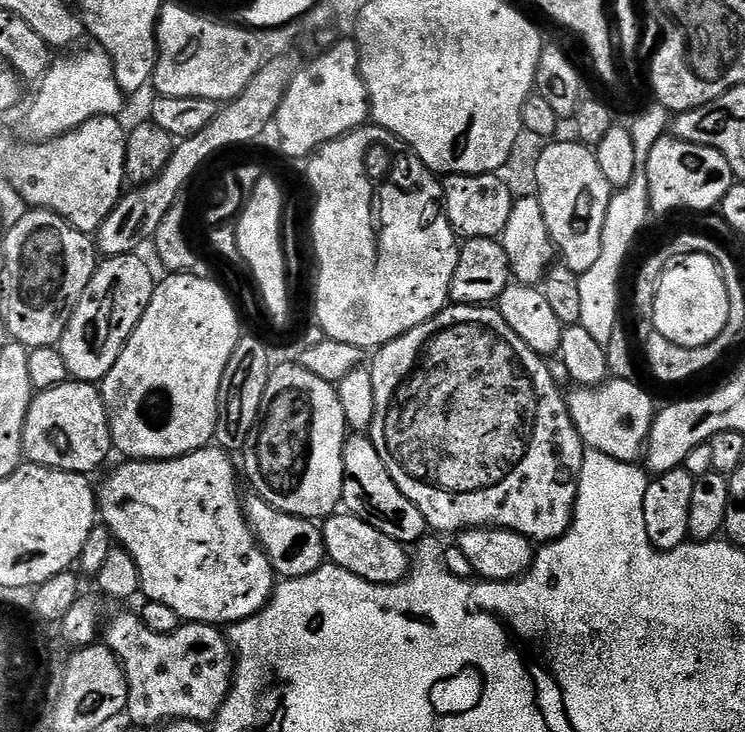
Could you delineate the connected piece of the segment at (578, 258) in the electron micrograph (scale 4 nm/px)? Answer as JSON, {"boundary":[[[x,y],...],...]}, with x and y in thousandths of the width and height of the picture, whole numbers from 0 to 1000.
{"boundary":[[[768,189],[750,191],[732,195],[728,216],[722,216],[719,268],[728,281],[728,292],[733,292],[733,309],[738,314],[738,325],[750,354],[765,369],[780,373],[792,369],[792,363],[803,358],[803,347],[808,347],[808,314],[813,309],[813,292],[824,258],[816,253],[813,243],[808,239],[800,209],[791,198],[777,195]]]}

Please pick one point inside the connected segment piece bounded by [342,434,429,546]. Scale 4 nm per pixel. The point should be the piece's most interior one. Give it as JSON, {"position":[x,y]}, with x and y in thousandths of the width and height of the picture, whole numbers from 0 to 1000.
{"position":[495,673]}

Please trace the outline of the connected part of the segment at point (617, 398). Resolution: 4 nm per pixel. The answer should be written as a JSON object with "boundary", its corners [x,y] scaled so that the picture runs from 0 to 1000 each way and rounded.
{"boundary":[[[817,516],[809,525],[773,527],[761,537],[762,564],[785,613],[819,620],[819,626],[842,634],[854,634],[858,623],[860,627],[883,557],[875,553],[874,538],[856,526],[854,519]]]}

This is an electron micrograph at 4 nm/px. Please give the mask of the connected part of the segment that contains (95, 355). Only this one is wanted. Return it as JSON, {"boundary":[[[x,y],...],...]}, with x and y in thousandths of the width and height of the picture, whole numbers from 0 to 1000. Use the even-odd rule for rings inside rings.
{"boundary":[[[183,347],[148,350],[130,359],[121,391],[115,402],[110,402],[78,471],[83,489],[89,489],[95,518],[138,520],[153,495],[158,495],[158,484],[164,484],[168,467],[185,445],[211,391],[197,358],[188,352]]]}

